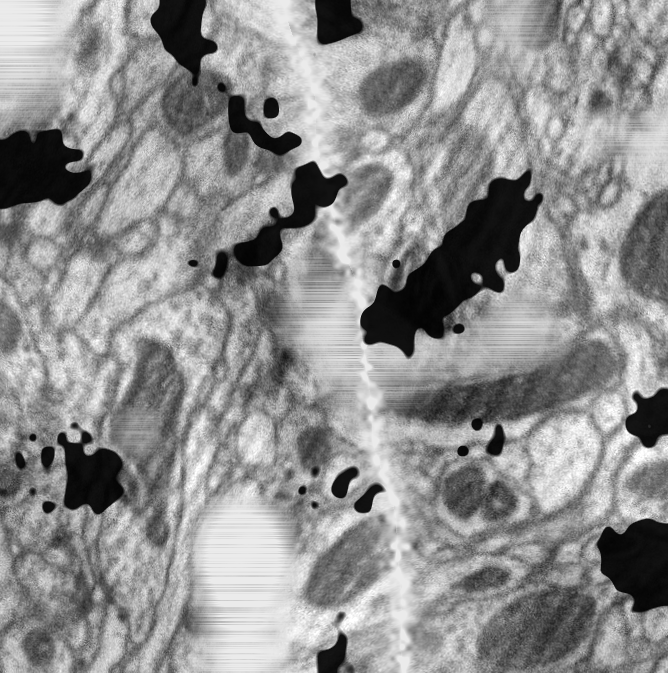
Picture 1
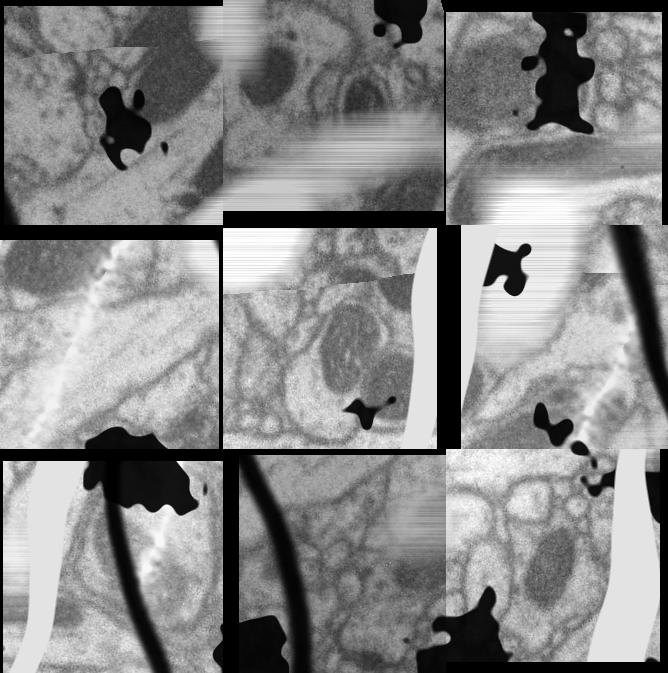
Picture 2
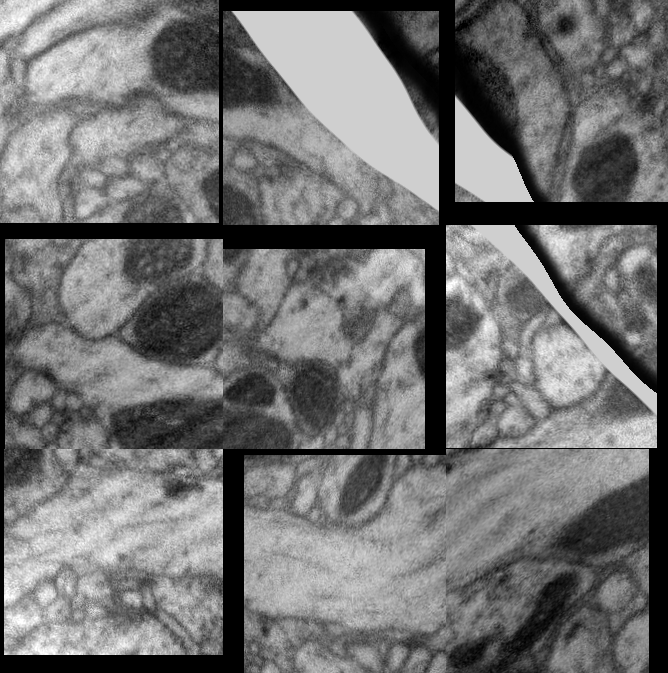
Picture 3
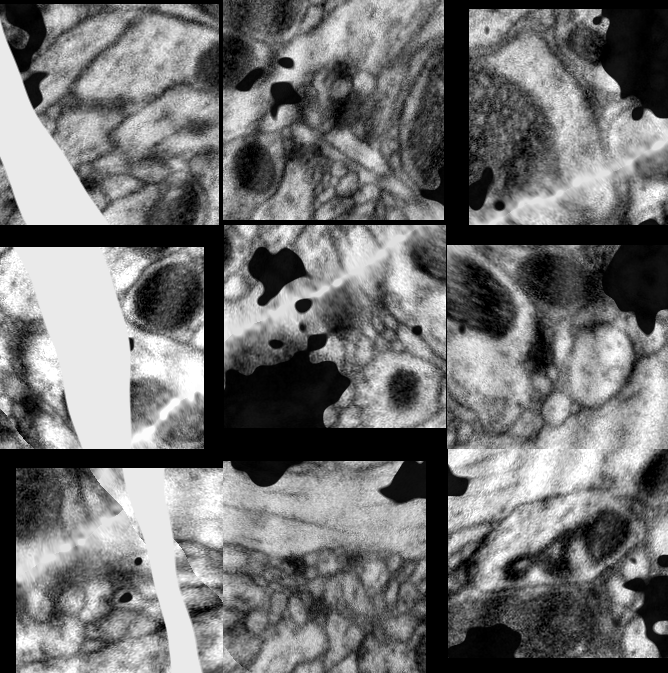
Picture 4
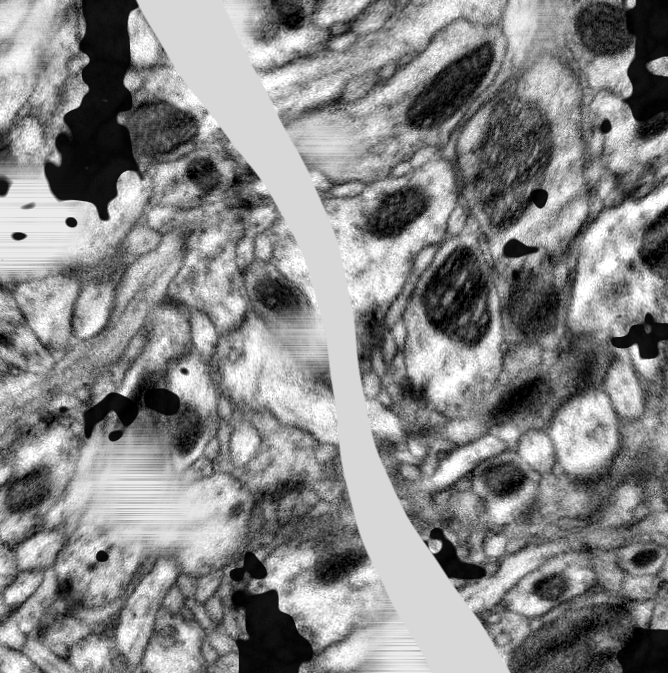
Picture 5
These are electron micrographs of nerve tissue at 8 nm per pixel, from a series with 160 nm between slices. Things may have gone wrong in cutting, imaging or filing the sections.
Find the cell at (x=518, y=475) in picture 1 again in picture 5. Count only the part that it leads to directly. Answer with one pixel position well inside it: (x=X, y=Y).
(x=534, y=447)

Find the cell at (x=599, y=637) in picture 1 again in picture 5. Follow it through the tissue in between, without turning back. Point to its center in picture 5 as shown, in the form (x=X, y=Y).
(x=665, y=621)

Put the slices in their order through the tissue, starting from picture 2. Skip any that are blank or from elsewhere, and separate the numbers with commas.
2, 3, 4, 5, 1

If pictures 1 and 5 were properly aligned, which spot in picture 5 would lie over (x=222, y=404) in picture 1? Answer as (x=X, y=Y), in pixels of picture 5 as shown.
(x=210, y=393)

